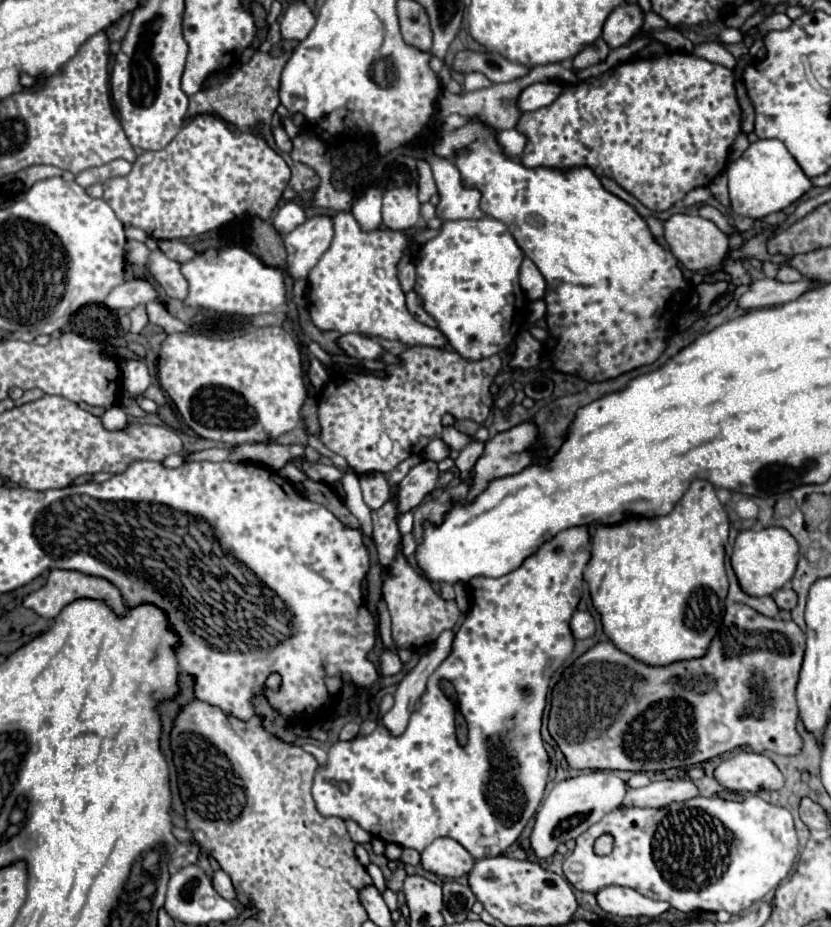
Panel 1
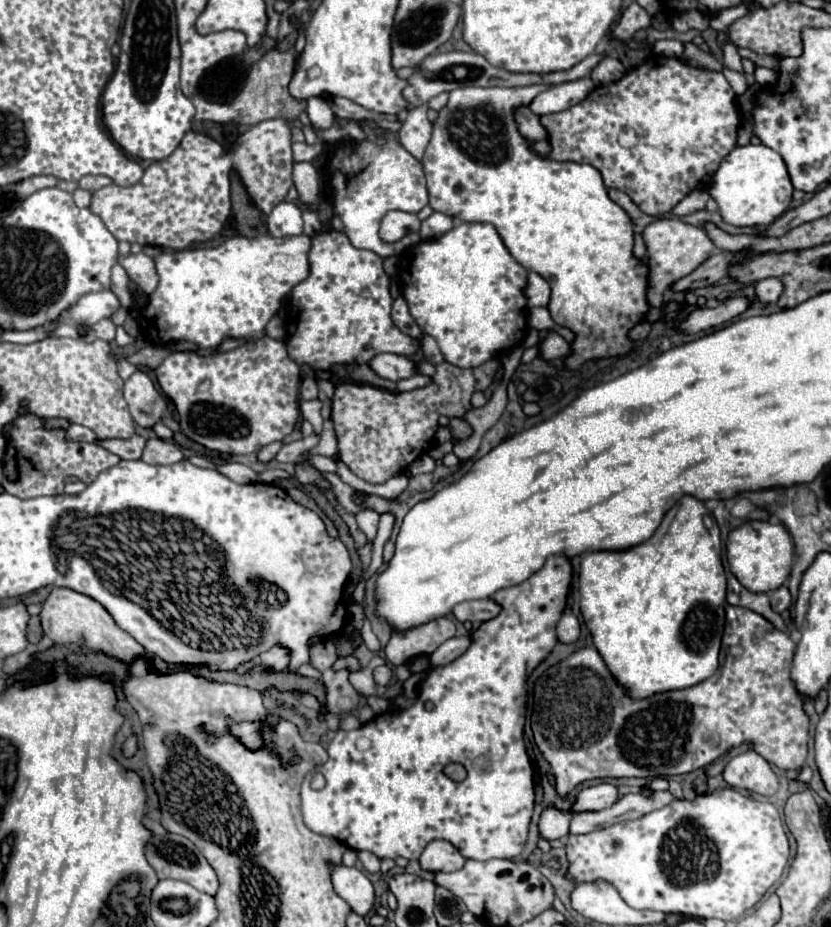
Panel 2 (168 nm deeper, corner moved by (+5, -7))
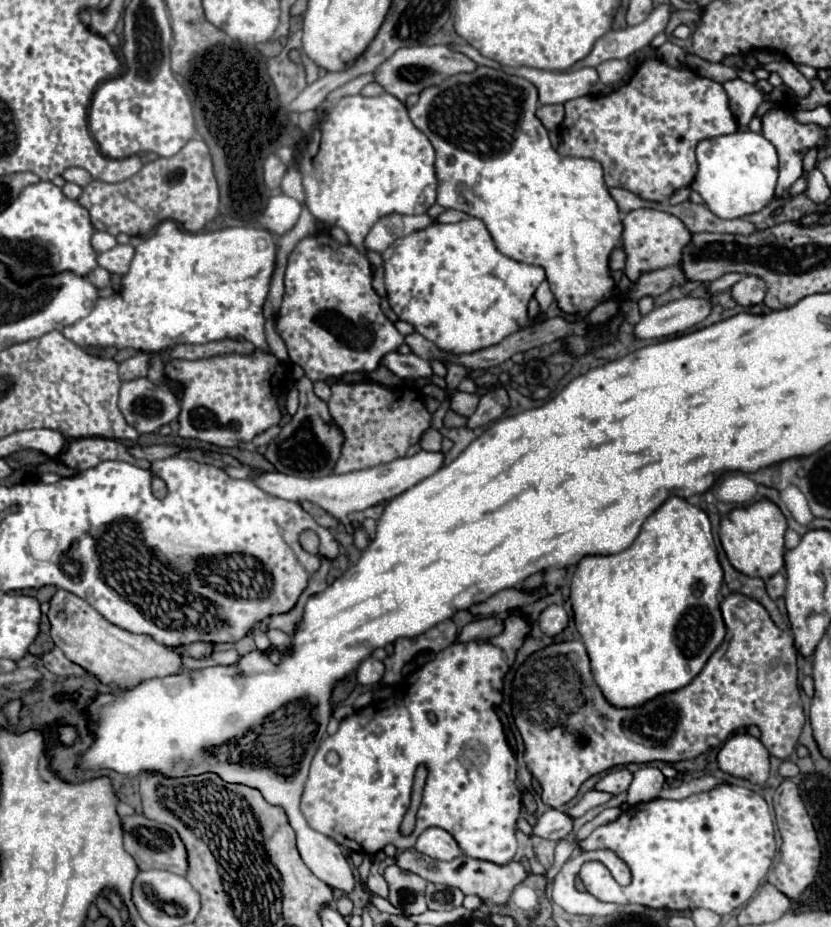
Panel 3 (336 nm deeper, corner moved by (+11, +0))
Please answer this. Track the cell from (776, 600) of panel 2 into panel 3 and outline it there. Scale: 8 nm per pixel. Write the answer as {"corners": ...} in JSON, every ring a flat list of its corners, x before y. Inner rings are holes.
{"corners":[[775,574,767,580,767,592,769,592,769,598,777,600,785,594,785,578,781,574]]}

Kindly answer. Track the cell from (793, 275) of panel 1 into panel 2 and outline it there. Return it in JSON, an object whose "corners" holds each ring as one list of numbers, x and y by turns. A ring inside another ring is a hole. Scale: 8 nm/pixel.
{"corners":[[761,279,755,283,755,297,761,303,775,303,783,293,783,283,779,279]]}

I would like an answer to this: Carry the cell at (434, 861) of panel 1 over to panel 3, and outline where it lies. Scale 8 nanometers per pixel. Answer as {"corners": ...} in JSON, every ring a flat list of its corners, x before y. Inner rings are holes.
{"corners":[[427,828,417,838,415,850,429,856,429,858,435,858,435,860,453,860,453,858,461,856,459,844,443,828]]}

